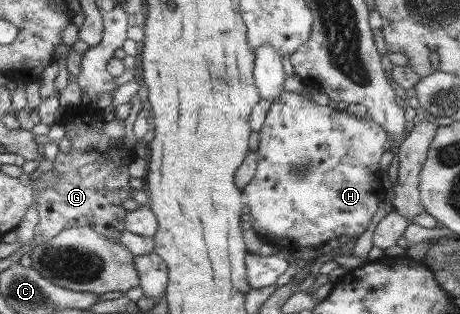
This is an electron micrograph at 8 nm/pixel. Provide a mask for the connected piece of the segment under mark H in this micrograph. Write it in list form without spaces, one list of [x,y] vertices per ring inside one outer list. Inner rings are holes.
[[[283,92],[281,98],[271,103],[260,127],[255,173],[242,188],[248,207],[245,219],[257,237],[271,245],[296,251],[299,247],[320,246],[342,235],[357,239],[384,197],[384,189],[378,181],[378,161],[382,143],[386,143],[382,128],[368,115],[356,119],[334,106],[316,105],[304,93]]]

